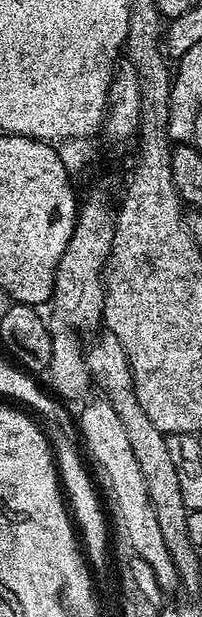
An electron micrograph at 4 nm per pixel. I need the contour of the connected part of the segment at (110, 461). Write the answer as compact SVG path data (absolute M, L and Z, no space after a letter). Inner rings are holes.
M98 398L77 415L77 431L79 427L80 433L83 434L81 443L85 448L86 458L93 468L94 478L106 502L111 502L110 513L119 514L121 529L127 531L131 539L127 547L142 559L144 564L151 567L159 591L164 596L171 595L175 590L180 590L179 574L177 565L173 565L173 557L169 557L169 549L165 549L165 540L161 537L161 528L157 526L157 517L153 513L153 501L149 501L149 489L145 489L145 477L141 477L141 468L137 466L137 457L129 446L125 425L121 425L121 417L117 417L117 409L113 409L113 405L108 403L106 398Z

